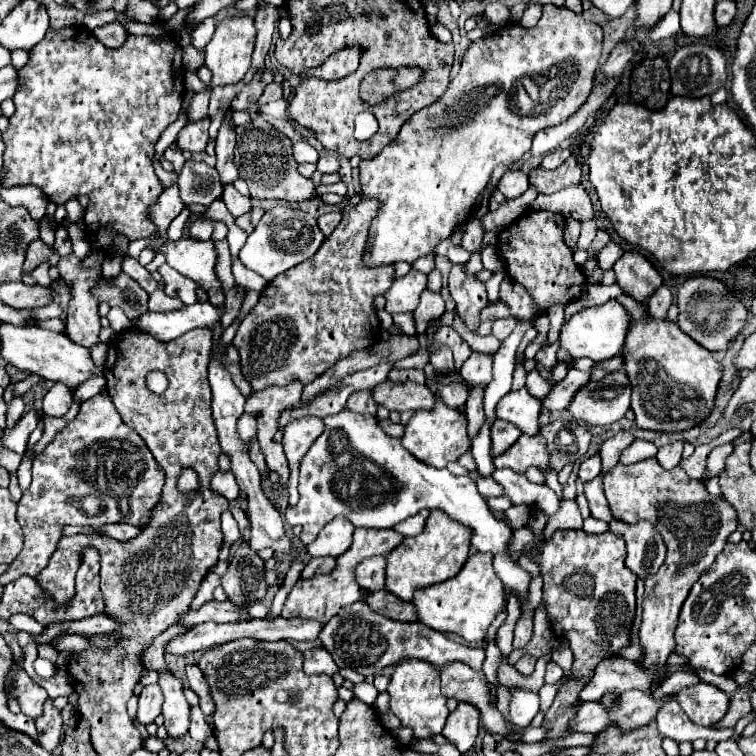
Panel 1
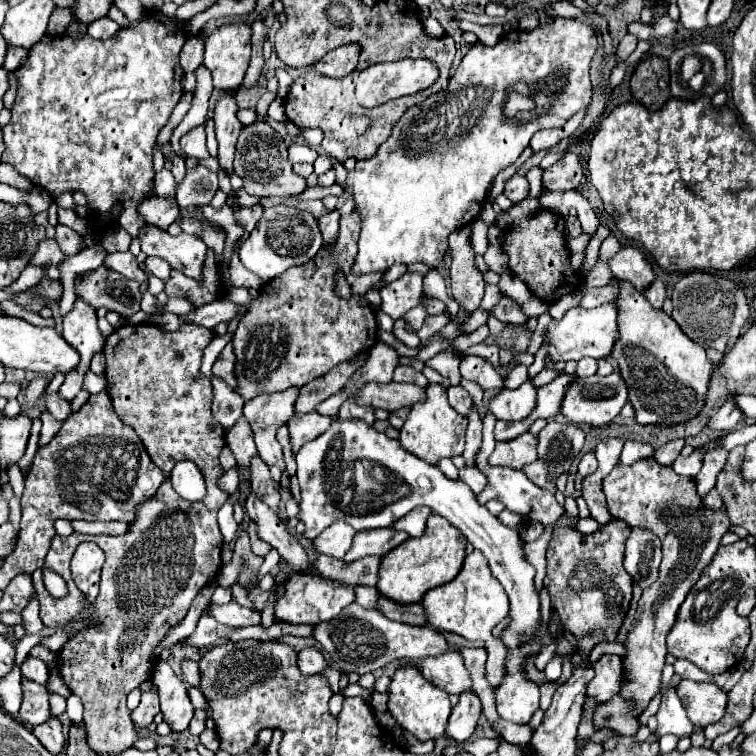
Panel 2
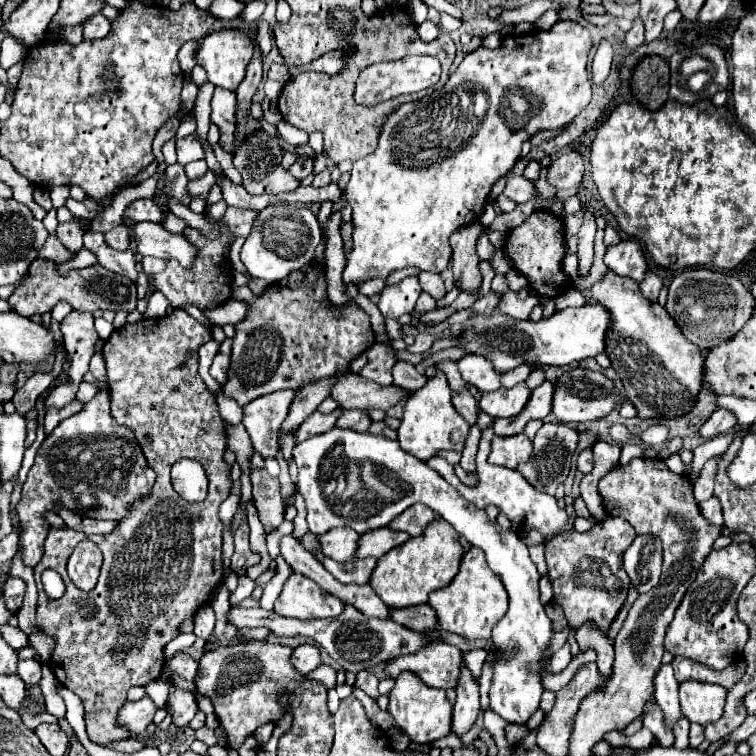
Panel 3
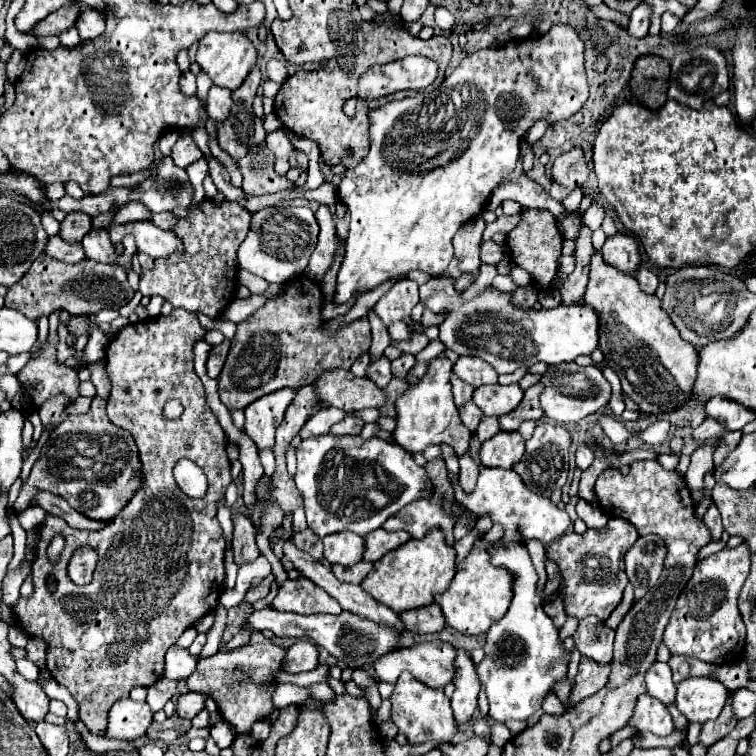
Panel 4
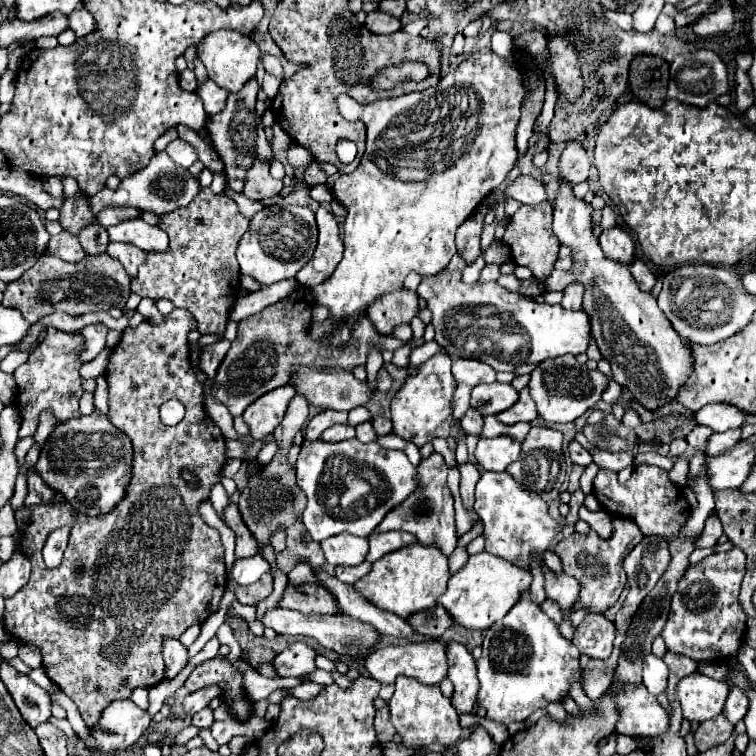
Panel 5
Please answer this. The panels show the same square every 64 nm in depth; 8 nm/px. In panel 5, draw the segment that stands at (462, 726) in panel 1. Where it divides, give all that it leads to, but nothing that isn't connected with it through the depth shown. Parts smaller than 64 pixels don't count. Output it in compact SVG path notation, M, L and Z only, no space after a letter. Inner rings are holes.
M446 642L448 656L448 678L454 684L452 704L458 712L472 712L478 694L478 676L476 662L468 648L460 642Z

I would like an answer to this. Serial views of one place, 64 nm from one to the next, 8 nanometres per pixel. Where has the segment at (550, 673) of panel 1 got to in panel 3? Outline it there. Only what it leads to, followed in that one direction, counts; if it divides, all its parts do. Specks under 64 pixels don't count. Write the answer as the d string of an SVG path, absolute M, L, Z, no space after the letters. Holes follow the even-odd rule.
M566 643L559 652L554 653L551 657L550 664L548 665L548 672L551 674L560 673L568 666L571 660L570 645Z

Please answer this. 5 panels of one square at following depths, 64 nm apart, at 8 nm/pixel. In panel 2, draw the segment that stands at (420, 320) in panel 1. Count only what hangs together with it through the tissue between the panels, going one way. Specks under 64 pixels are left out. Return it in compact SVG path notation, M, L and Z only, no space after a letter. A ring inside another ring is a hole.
M422 295L422 301L426 304L426 309L428 310L428 315L439 315L446 311L446 305L435 298L430 298L430 296Z

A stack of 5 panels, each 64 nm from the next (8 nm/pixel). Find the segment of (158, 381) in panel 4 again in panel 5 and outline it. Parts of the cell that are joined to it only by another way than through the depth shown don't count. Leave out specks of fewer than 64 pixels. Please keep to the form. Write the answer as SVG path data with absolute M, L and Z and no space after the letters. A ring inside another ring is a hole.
M176 308L166 316L158 332L124 332L122 340L110 354L106 368L108 380L108 418L130 440L134 450L132 478L124 500L116 504L108 516L82 516L66 500L62 492L54 492L52 502L30 506L28 524L20 530L20 552L32 562L32 576L20 592L6 598L4 628L10 638L22 644L40 648L42 664L52 682L60 686L78 706L80 716L88 726L94 726L100 712L114 700L130 698L134 688L150 688L152 682L164 678L162 638L180 634L192 624L204 624L220 608L226 592L224 548L218 530L204 524L196 506L208 498L210 486L220 480L220 470L226 462L224 436L208 418L202 406L202 386L190 366L190 348L186 334L196 328L190 312ZM170 398L186 406L186 416L180 424L168 428L158 416L158 408ZM188 470L198 478L198 486L190 488L182 472ZM64 524L72 524L64 560L58 568L48 570L42 562L42 548L48 534Z

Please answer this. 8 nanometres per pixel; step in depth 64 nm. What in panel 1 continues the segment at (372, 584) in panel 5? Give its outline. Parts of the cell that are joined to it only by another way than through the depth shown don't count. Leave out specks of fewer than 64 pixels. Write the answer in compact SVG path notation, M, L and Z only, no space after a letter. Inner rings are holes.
M432 510L422 534L414 538L404 538L404 542L386 556L384 590L388 590L390 594L398 596L404 602L412 602L416 590L440 584L456 576L468 558L468 550L470 550L470 530L458 522L452 522L444 512Z

